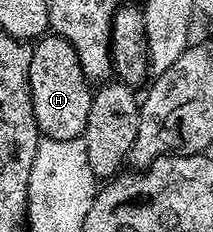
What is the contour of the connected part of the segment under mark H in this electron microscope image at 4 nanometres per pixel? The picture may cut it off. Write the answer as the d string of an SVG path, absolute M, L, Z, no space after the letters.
M45 35L31 46L31 50L28 82L36 126L50 139L83 138L94 89L82 71L82 63L78 63L74 47L70 47L64 37Z

